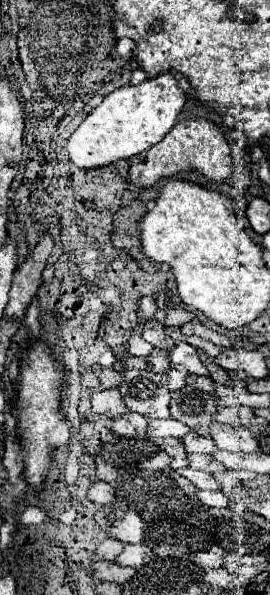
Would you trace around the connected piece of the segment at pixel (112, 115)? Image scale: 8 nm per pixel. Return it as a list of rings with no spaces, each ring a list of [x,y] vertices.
[[[162,73],[156,79],[146,79],[140,85],[128,85],[112,91],[70,135],[70,161],[82,171],[90,171],[112,165],[120,159],[130,159],[150,149],[152,145],[160,143],[176,125],[184,103],[186,95],[180,89],[180,81],[174,73]]]

